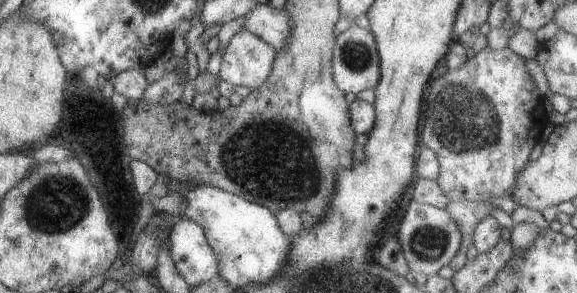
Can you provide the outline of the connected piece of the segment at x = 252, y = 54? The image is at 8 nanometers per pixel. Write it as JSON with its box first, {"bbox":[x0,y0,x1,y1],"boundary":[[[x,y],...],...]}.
{"bbox":[219,30,275,89],"boundary":[[[241,30],[228,41],[220,61],[219,80],[257,89],[267,79],[275,55],[267,42]]]}

